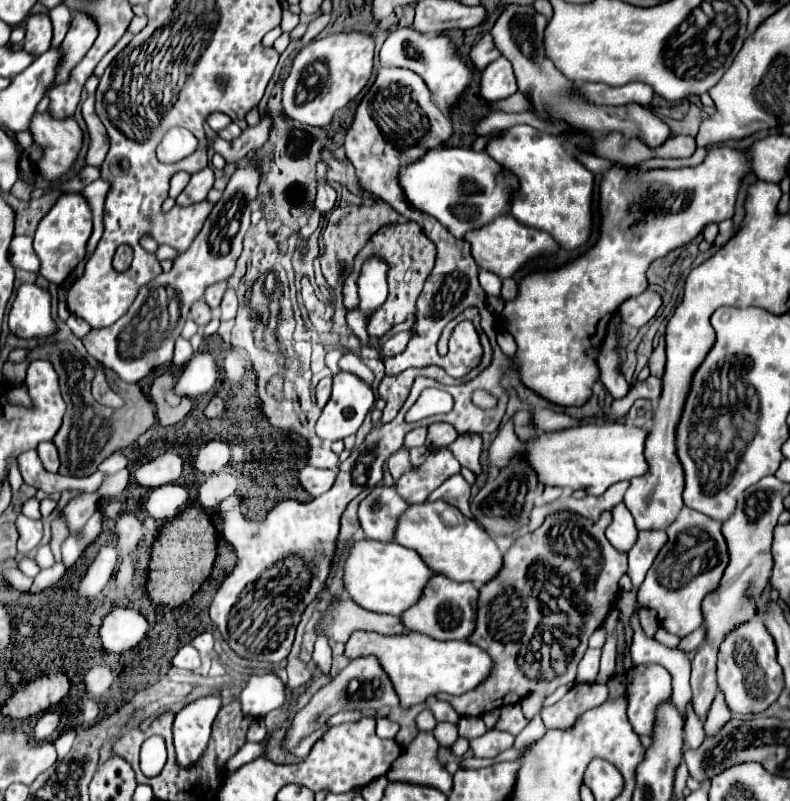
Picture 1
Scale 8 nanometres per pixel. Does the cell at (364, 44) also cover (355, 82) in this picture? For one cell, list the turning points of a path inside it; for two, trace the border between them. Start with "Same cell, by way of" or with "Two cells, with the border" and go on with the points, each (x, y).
Same cell, by way of (352, 57)

